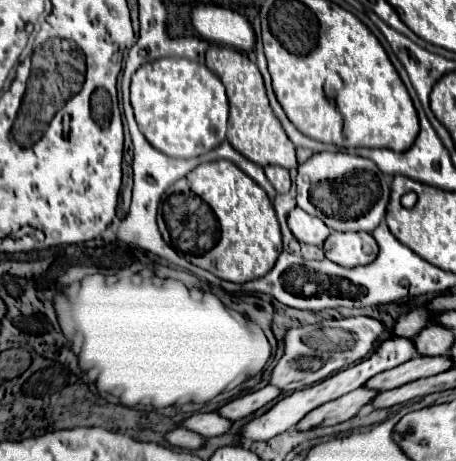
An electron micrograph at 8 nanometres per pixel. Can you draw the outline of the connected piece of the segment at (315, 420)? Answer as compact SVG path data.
M357 388L337 400L331 400L329 404L323 404L321 408L315 408L313 412L309 412L309 416L305 416L299 424L297 430L305 432L317 426L335 426L339 422L345 422L349 418L353 418L365 404L369 404L369 400L373 400L373 396L377 396L377 392L367 390L367 388Z

